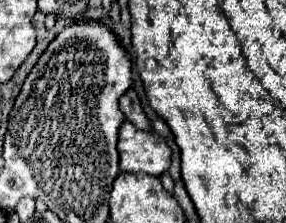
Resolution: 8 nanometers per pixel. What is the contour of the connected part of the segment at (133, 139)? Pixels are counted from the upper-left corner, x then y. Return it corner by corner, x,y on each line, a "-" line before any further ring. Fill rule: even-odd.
123,122
119,130
119,166
123,172
145,172
161,176
171,166
171,148
159,134
139,130
131,122

